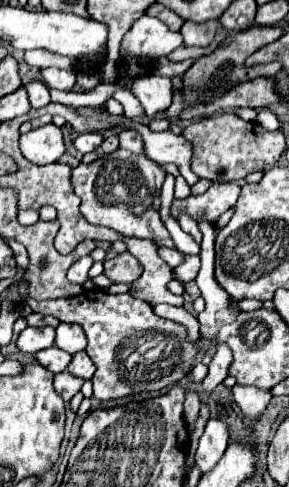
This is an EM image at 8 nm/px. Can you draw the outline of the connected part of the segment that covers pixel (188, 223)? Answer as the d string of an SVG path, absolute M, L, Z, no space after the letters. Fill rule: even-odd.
M182 213L182 215L178 217L178 223L180 223L180 227L182 227L183 231L192 235L196 241L201 243L202 233L199 230L198 225L196 225L196 221L192 219L192 215L186 215L186 213Z

